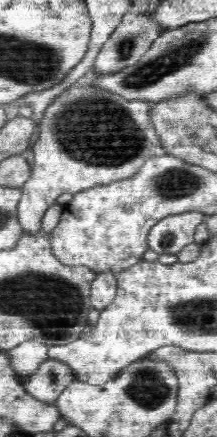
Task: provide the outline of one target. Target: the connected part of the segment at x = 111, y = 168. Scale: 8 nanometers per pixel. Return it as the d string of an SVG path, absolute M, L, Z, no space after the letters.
M74 82L62 90L50 102L49 109L38 122L36 137L27 152L32 160L32 175L21 187L22 196L18 205L18 220L24 232L35 234L42 231L41 221L45 212L56 204L59 195L75 194L96 185L127 179L135 175L149 159L161 155L162 146L149 118L150 107L150 102L128 101L89 83L79 85Z

